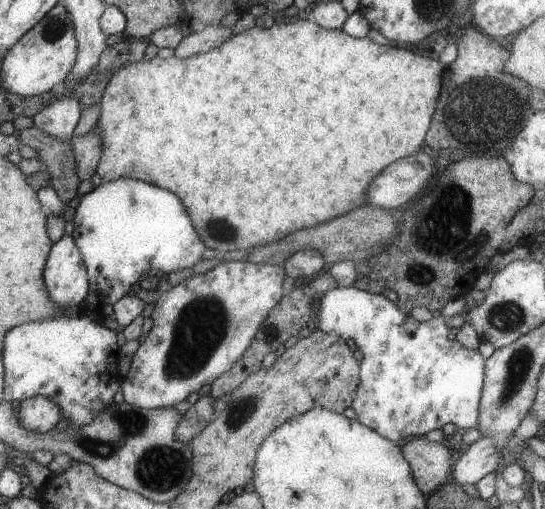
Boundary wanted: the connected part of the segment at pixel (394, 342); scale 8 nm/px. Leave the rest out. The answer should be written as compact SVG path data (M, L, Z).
M338 286L325 294L319 304L318 320L313 328L325 333L336 332L344 340L352 340L364 356L360 365L361 380L357 387L357 398L353 404L356 420L395 443L408 436L424 437L426 432L442 429L449 422L456 424L457 428L479 428L487 361L478 350L468 350L457 339L450 340L446 328L446 319L465 313L469 303L470 299L464 297L454 300L450 308L440 309L442 315L438 318L419 322L411 314L403 313L384 295L369 293L354 286Z

